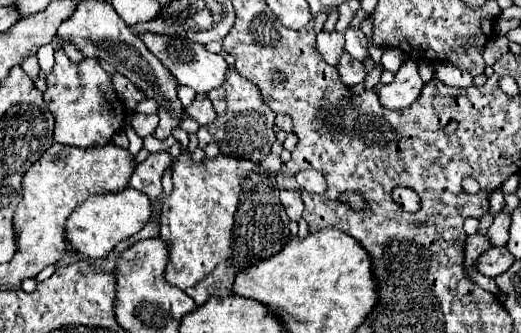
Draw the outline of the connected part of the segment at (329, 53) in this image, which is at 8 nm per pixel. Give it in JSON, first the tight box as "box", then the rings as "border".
{"box":[316,31,344,65],"border":[[[320,31],[316,35],[316,49],[322,53],[322,57],[326,59],[326,63],[330,65],[338,65],[340,55],[344,53],[344,33],[338,31]]]}

